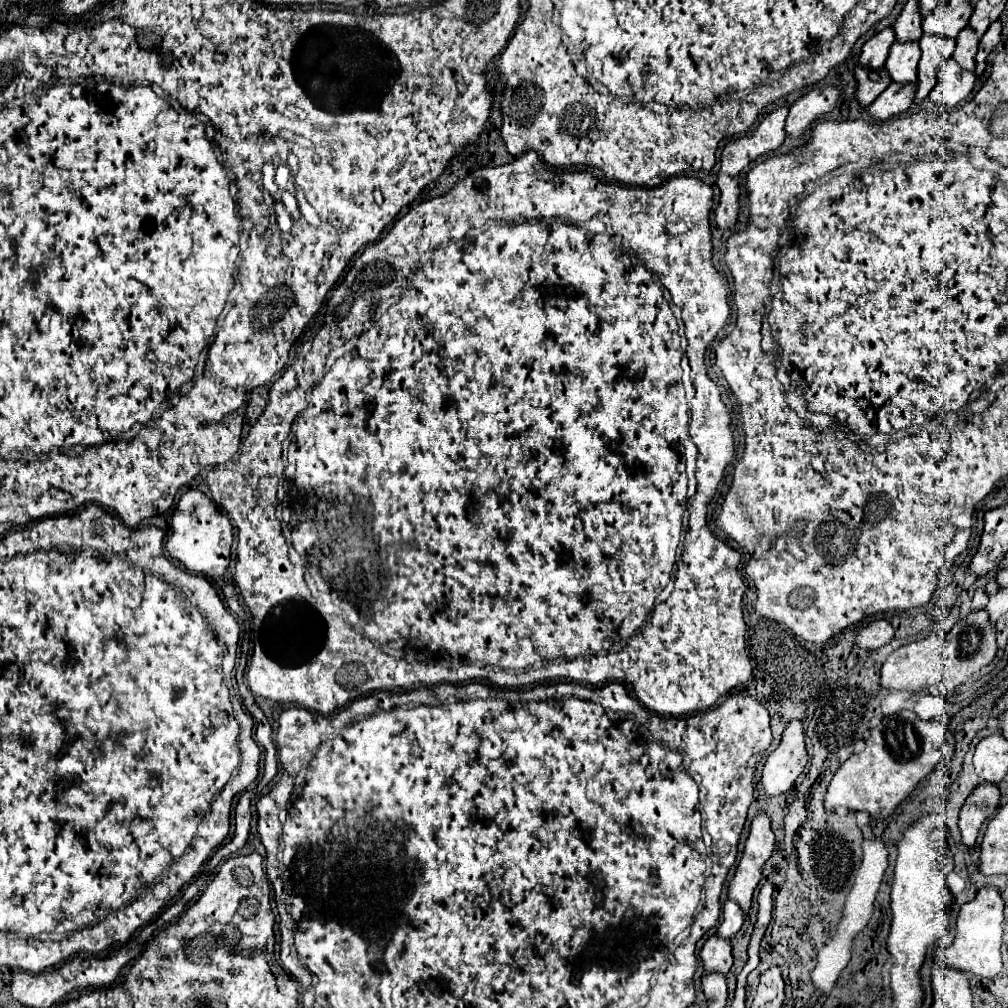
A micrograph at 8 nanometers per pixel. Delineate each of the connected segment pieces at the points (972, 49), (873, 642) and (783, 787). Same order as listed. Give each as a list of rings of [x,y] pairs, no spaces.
[[[964,28],[958,38],[956,38],[956,50],[952,54],[952,58],[964,68],[964,70],[974,70],[974,56],[978,52],[978,38],[974,34],[974,30]]]
[[[874,620],[862,628],[856,636],[856,646],[864,650],[876,650],[894,638],[894,628],[888,620]]]
[[[792,720],[784,730],[778,748],[770,752],[764,764],[760,778],[760,786],[764,794],[778,796],[782,792],[788,792],[806,764],[808,764],[808,754],[804,744],[802,722]]]

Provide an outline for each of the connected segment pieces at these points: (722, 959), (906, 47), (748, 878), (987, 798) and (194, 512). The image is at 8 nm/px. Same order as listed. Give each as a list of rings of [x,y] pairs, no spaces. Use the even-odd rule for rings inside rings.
[[[710,936],[706,944],[700,950],[700,960],[704,964],[704,974],[706,972],[716,972],[716,974],[726,974],[732,968],[732,948],[730,940],[722,940],[718,936]]]
[[[894,42],[884,68],[892,82],[910,84],[910,82],[916,82],[918,60],[920,60],[918,42],[904,42],[904,44]]]
[[[758,814],[750,824],[750,834],[736,868],[736,874],[728,886],[728,898],[740,904],[740,910],[748,914],[752,904],[752,894],[762,878],[762,866],[774,850],[774,834],[770,830],[770,818]]]
[[[980,782],[972,794],[966,798],[962,810],[960,810],[960,830],[962,830],[962,842],[972,848],[980,826],[984,824],[986,818],[994,814],[1000,802],[1000,790],[994,784],[984,784]]]
[[[188,490],[186,494],[182,494],[182,498],[178,500],[174,514],[172,514],[172,528],[170,528],[170,536],[166,540],[168,554],[174,560],[182,562],[188,570],[192,570],[196,574],[204,574],[204,576],[212,578],[214,582],[218,582],[226,596],[228,608],[240,620],[246,620],[246,612],[238,600],[236,590],[230,584],[226,584],[226,580],[224,580],[224,574],[226,574],[228,562],[230,562],[232,540],[234,540],[234,536],[232,536],[230,520],[216,508],[216,504],[206,494],[202,494],[200,490]]]

